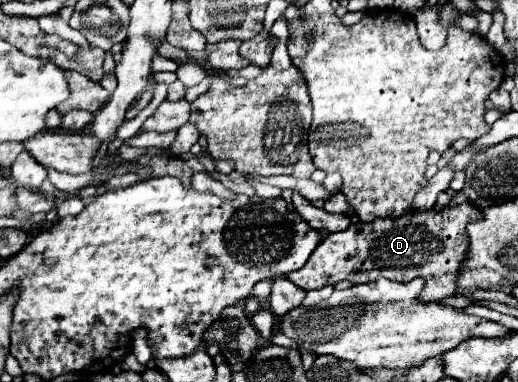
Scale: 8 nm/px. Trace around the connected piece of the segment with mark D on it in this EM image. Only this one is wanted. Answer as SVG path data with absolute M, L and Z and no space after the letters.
M457 193L449 207L443 211L417 211L395 219L375 219L371 223L355 223L339 233L329 233L319 247L311 253L311 259L303 269L287 275L291 283L305 291L335 285L343 279L353 283L369 283L385 277L389 281L407 283L415 277L425 279L425 287L419 295L421 301L439 301L455 295L455 275L461 261L467 255L469 237L465 225L479 215L463 193Z

